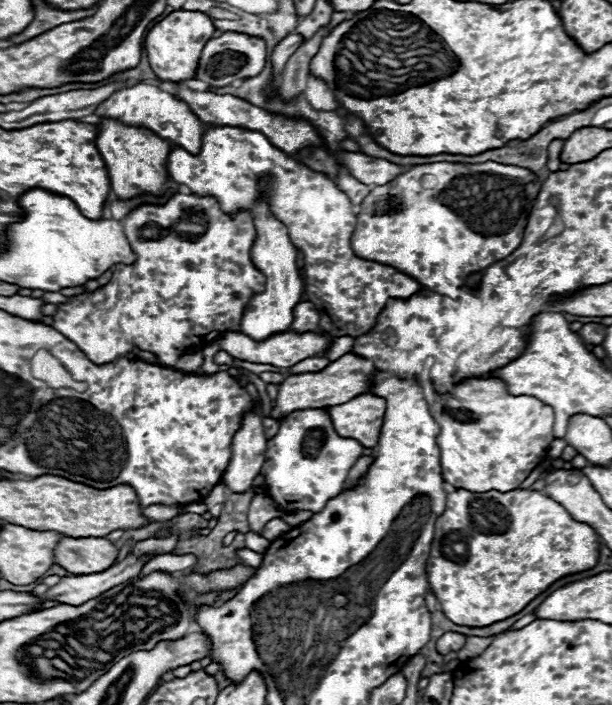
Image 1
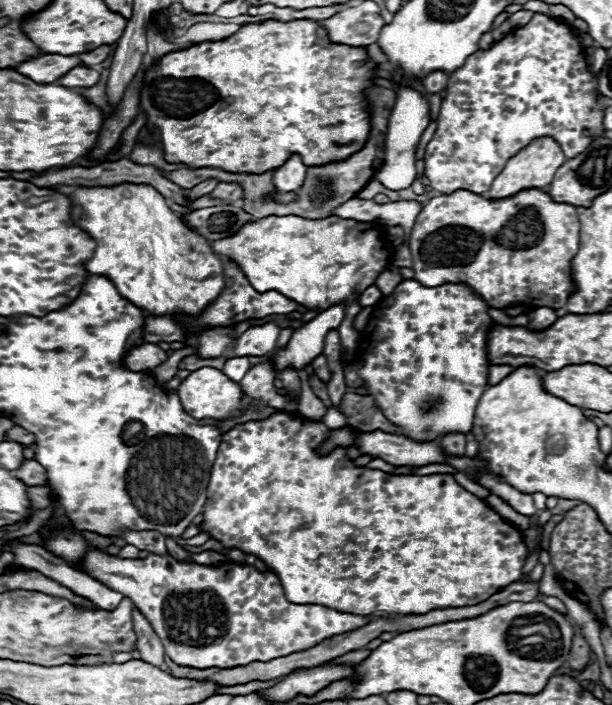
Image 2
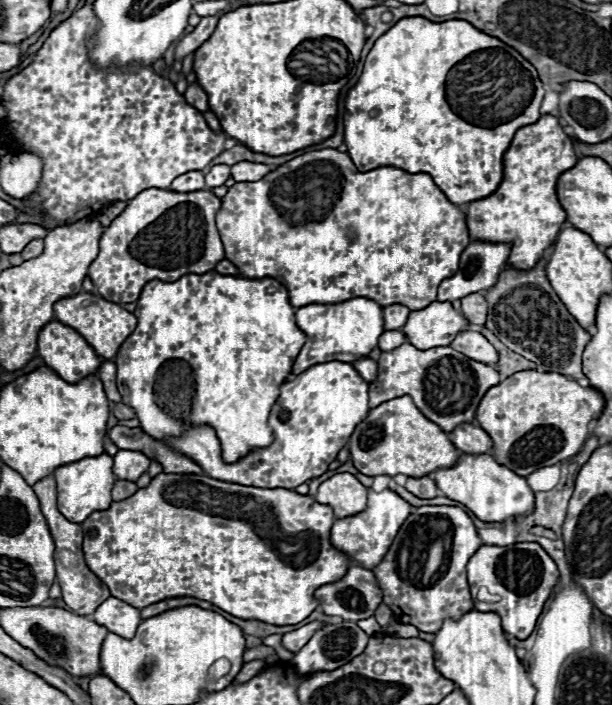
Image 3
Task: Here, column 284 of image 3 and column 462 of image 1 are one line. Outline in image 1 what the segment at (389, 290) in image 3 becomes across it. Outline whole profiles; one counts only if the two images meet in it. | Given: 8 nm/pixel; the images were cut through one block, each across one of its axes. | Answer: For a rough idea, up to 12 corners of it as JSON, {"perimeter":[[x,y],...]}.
{"perimeter":[[412,166],[362,200],[352,250],[432,292],[510,256],[540,180]]}

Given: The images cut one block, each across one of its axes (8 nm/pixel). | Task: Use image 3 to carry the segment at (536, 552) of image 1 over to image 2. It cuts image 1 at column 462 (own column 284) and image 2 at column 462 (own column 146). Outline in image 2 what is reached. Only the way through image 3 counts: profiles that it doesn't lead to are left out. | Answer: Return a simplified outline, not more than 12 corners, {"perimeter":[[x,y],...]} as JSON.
{"perimeter":[[322,422],[222,436],[202,532],[296,604],[472,606],[522,532]]}

